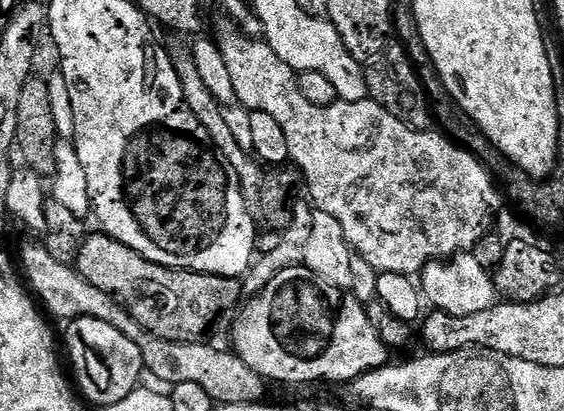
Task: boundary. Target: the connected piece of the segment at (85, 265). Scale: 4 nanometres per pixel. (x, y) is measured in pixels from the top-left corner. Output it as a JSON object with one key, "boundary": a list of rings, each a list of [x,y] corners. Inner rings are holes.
{"boundary":[[[96,231],[92,237],[91,234],[84,236],[79,254],[75,256],[74,268],[93,283],[97,291],[105,291],[105,295],[117,299],[141,327],[161,339],[177,343],[202,342],[206,338],[203,336],[230,309],[240,308],[245,297],[240,278],[194,273],[188,269],[166,269],[102,231]]]}

